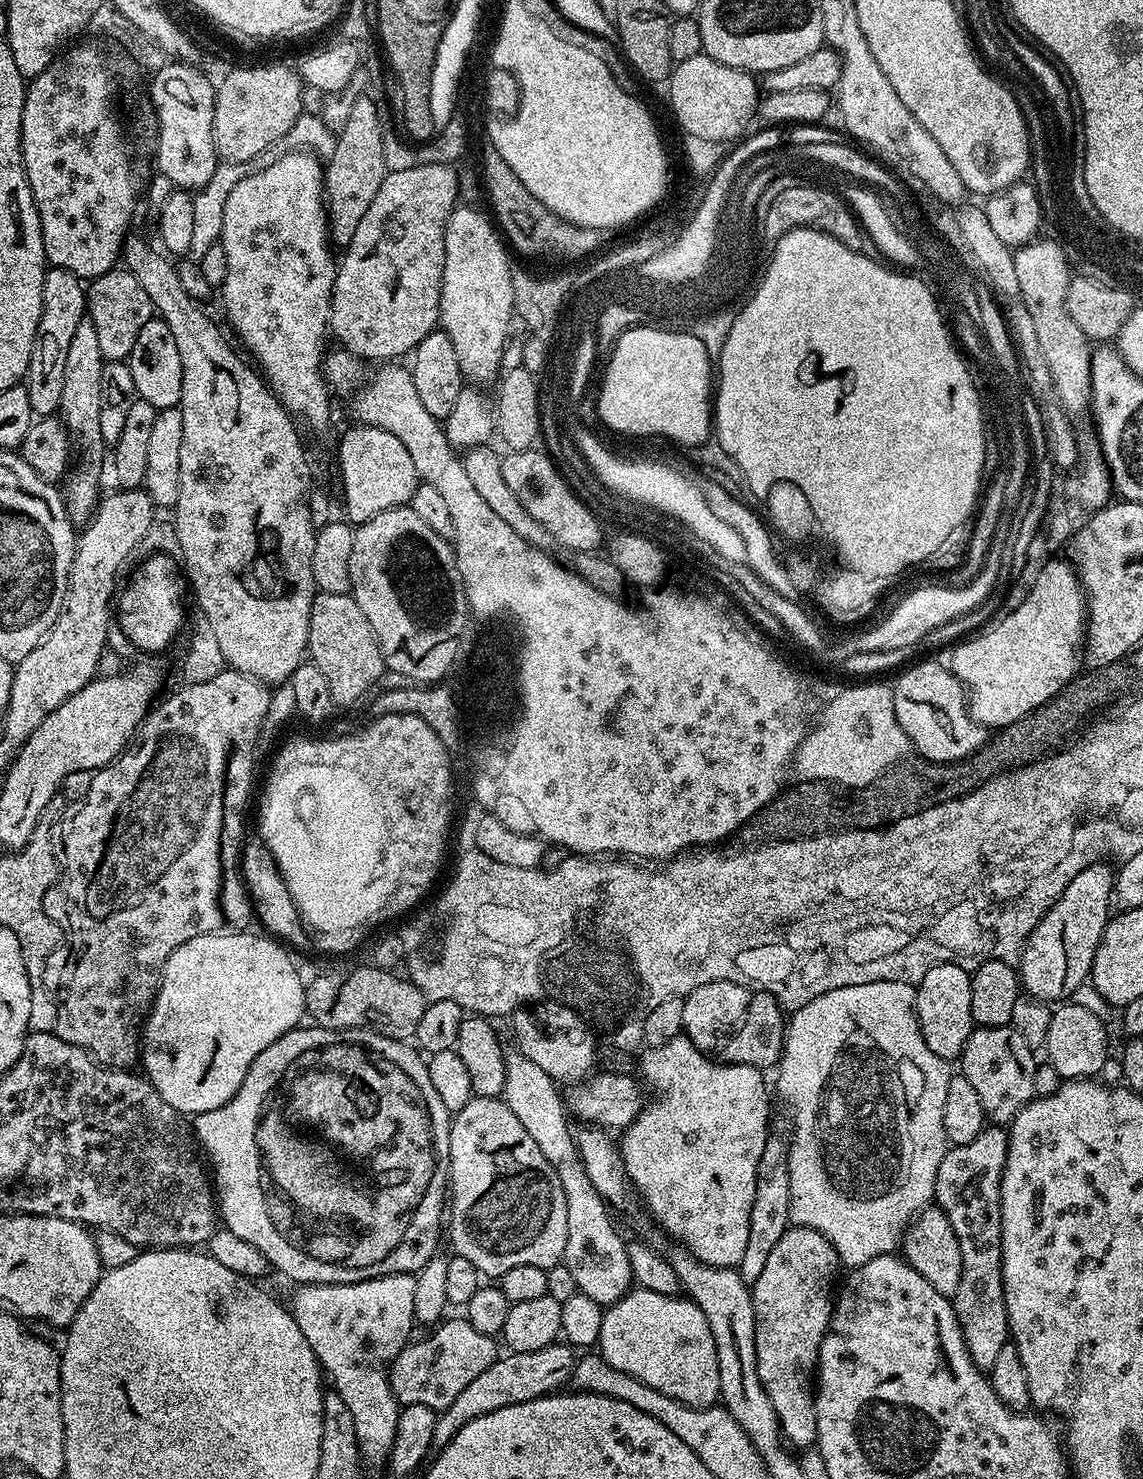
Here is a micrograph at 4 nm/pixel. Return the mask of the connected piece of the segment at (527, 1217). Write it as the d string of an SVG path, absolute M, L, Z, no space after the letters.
M473 1095L470 1102L466 1102L466 1106L462 1106L460 1112L455 1113L451 1117L452 1129L450 1130L450 1162L448 1170L450 1173L450 1220L452 1216L452 1249L455 1255L474 1262L474 1266L485 1277L492 1276L498 1278L502 1274L506 1274L506 1270L511 1270L513 1266L542 1266L543 1268L553 1268L555 1264L561 1263L564 1259L564 1251L566 1250L566 1194L562 1190L562 1182L558 1178L558 1174L554 1170L554 1166L550 1166L550 1162L546 1162L546 1154L542 1154L542 1150L538 1150L538 1142L534 1142L534 1138L530 1138L530 1134L526 1134L526 1130L522 1126L522 1122L518 1122L518 1118L514 1118L514 1110L510 1110L510 1106L506 1106L503 1099L495 1096L477 1096Z

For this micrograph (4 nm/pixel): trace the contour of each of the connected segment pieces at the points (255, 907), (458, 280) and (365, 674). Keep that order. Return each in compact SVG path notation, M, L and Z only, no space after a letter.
M259 838L245 839L240 853L240 871L244 873L244 885L252 899L252 911L255 919L269 937L283 942L289 949L304 948L310 944L309 929L304 927L304 919L298 914L298 906L294 906L294 898L290 898L290 890L282 878L280 869L274 866L270 850Z
M460 206L448 219L440 291L439 327L448 335L450 342L454 342L458 366L465 381L472 386L493 383L499 374L502 338L505 337L511 303L509 281L514 271L514 265L508 261L509 249L497 225L482 213L475 208Z
M321 592L314 598L314 606L310 610L307 655L311 663L322 670L336 706L362 699L386 672L374 630L370 630L370 622L366 622L362 606L358 606L350 594Z

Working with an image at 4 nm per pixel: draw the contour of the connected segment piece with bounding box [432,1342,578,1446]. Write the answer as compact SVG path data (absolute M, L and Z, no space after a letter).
M557 1342L546 1346L542 1350L530 1350L529 1352L509 1351L508 1356L501 1355L493 1364L486 1366L454 1402L450 1402L448 1408L443 1409L436 1417L434 1426L433 1445L443 1446L449 1444L474 1418L478 1418L487 1412L502 1410L502 1406L514 1406L518 1402L530 1402L537 1400L540 1396L547 1396L556 1388L564 1379L573 1375L578 1359L577 1353L571 1344L567 1342Z

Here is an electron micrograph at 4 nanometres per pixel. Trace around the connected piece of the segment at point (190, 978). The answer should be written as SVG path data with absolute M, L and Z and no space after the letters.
M252 930L228 933L229 936L195 936L170 954L160 973L156 1001L142 1029L142 1065L146 1079L181 1114L218 1110L218 1106L230 1102L238 1086L242 1086L250 1062L254 1062L270 1042L297 1027L306 1016L306 984L303 979L300 981L288 957L289 949L267 935L255 936Z

